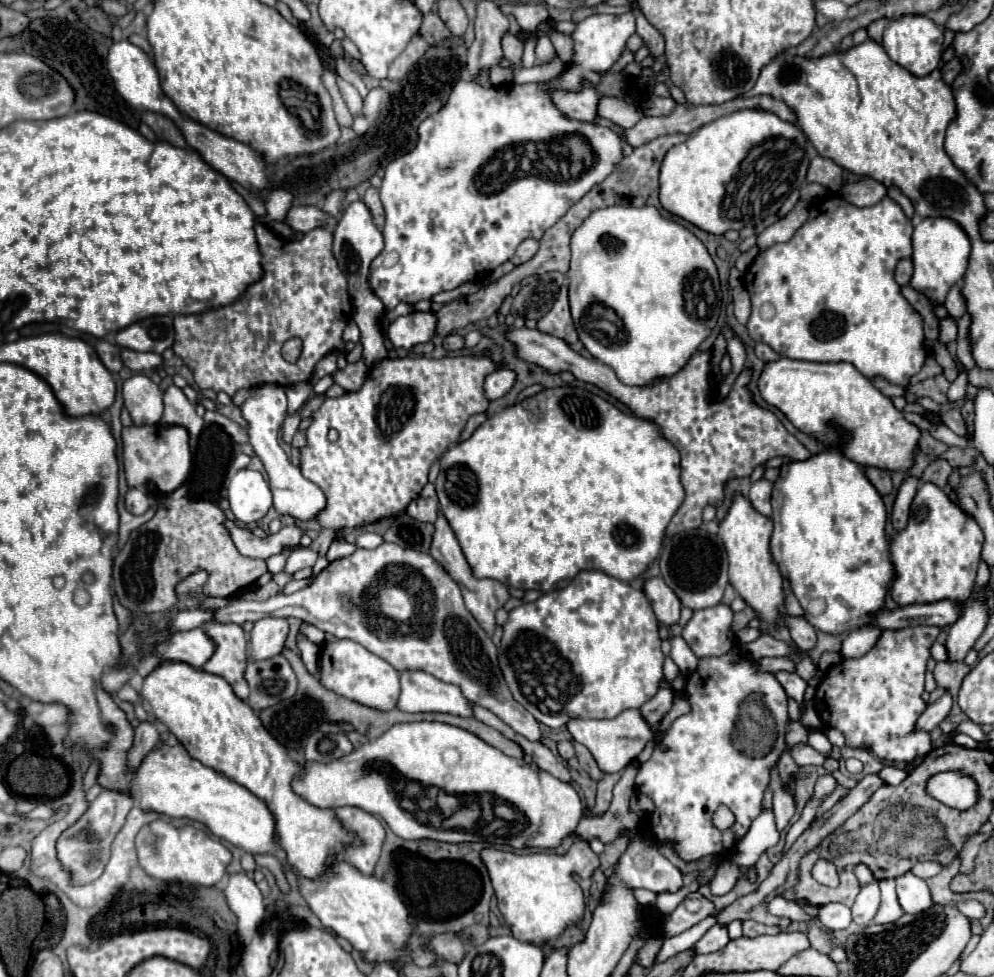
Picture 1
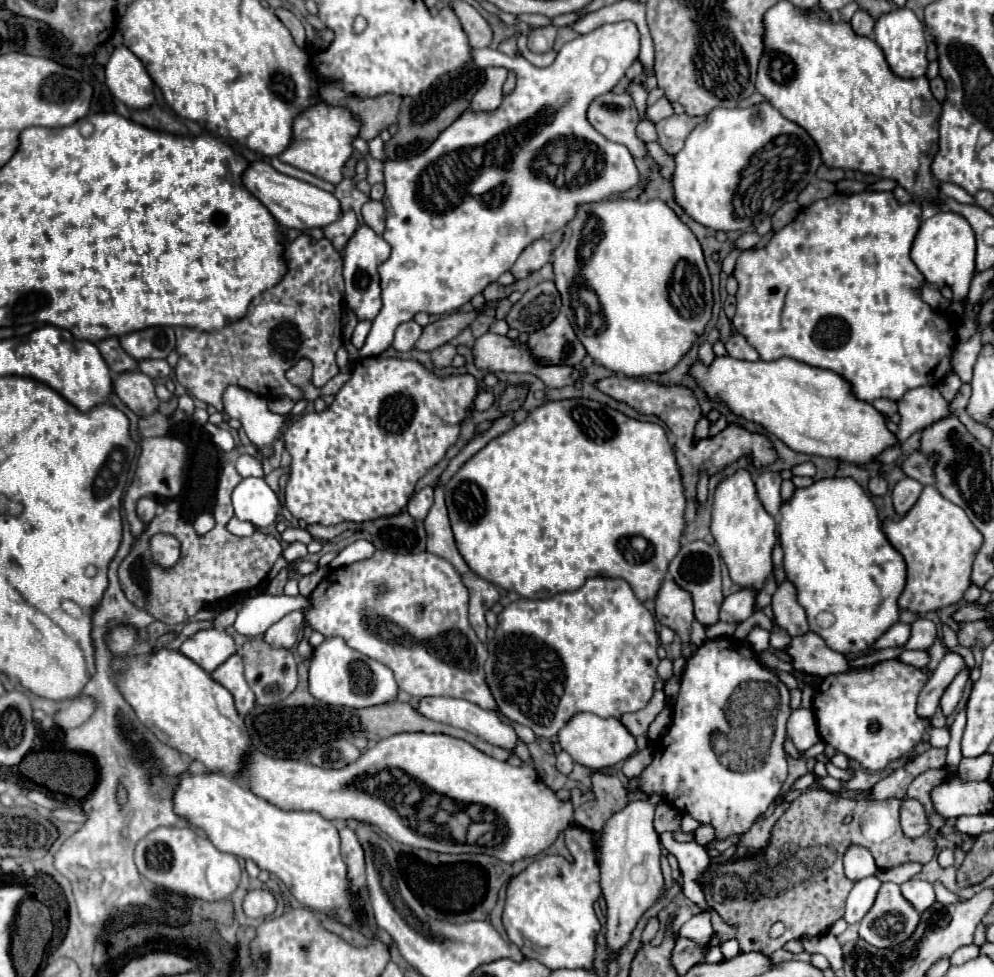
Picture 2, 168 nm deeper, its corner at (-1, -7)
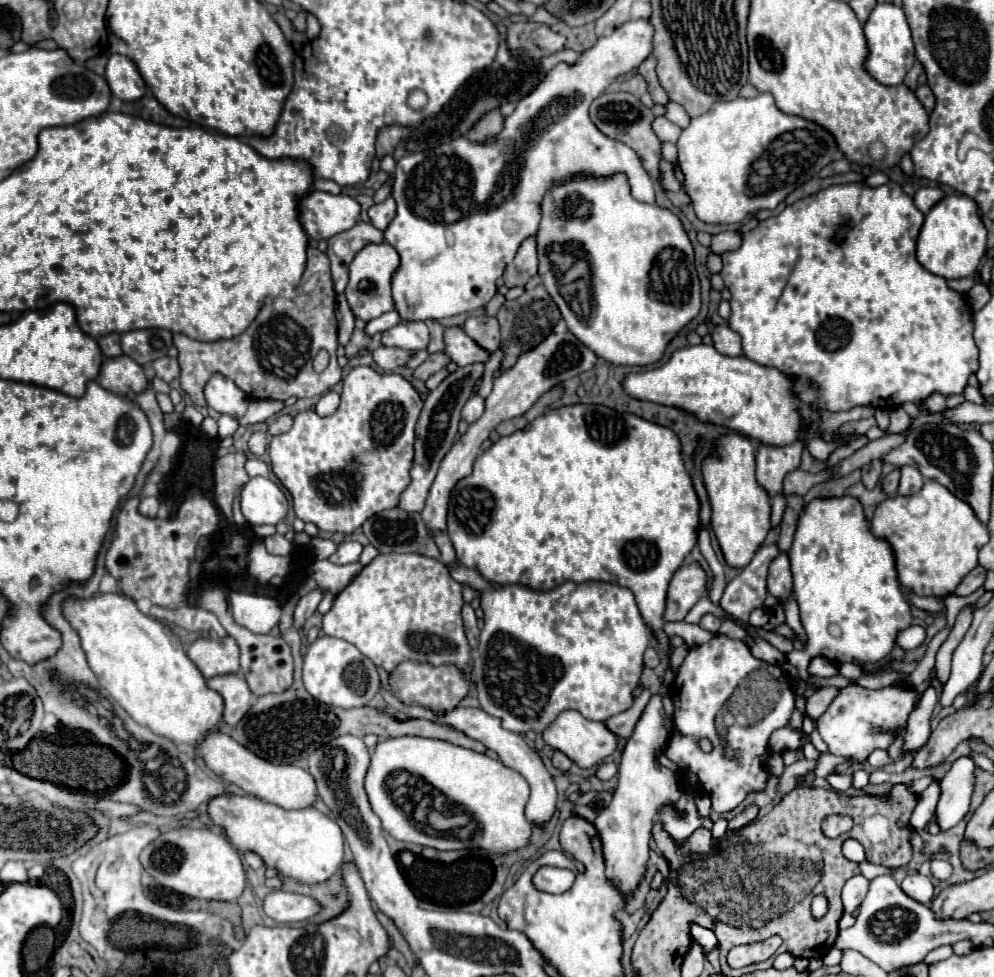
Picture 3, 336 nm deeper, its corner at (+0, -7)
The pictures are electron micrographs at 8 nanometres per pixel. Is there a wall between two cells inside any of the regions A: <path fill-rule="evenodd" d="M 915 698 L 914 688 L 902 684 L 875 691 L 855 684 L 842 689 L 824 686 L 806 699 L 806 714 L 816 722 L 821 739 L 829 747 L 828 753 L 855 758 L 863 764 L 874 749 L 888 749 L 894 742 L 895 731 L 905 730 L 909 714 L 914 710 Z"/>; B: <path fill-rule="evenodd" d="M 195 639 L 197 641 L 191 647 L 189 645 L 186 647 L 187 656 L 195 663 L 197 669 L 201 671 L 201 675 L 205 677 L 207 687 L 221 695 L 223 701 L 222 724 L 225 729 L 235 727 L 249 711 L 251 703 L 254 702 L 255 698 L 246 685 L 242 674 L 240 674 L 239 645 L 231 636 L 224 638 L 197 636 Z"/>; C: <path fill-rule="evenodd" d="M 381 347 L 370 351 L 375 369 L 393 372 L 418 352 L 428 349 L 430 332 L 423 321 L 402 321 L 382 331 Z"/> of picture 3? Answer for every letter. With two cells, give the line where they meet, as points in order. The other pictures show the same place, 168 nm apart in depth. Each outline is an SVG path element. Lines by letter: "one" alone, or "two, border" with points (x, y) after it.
A: two, border (840, 689), (828, 705), (816, 721)
B: two, border (239, 674), (221, 674), (206, 680)
C: two, border (381, 346), (398, 347), (404, 351), (411, 351), (414, 354)

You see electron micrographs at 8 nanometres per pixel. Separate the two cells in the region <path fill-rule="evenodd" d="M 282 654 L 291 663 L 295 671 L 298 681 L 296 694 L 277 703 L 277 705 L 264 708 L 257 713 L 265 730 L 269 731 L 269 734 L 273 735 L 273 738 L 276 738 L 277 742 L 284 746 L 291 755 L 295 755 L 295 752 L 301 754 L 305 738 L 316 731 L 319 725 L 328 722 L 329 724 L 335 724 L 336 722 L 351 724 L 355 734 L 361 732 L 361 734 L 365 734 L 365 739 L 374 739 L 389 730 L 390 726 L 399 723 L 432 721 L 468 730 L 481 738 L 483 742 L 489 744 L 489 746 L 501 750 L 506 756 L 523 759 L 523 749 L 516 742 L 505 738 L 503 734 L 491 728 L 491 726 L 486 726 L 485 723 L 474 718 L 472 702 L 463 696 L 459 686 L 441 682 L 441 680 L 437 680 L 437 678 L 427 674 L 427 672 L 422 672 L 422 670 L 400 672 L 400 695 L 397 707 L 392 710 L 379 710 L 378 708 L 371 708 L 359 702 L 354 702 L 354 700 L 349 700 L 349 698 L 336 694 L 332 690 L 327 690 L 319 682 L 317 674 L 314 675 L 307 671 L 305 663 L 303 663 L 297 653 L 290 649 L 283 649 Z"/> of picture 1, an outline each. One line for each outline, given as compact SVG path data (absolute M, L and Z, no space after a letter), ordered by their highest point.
M283 649L282 654L287 658L288 662L291 663L295 671L298 681L296 694L289 699L277 703L277 705L264 708L257 713L265 730L269 731L269 734L273 735L273 738L276 738L277 742L279 742L281 746L284 746L291 755L295 755L295 752L301 754L301 752L303 752L305 738L307 738L310 733L316 731L319 725L328 722L329 724L335 724L336 722L351 724L355 730L355 734L361 732L361 734L365 734L365 739L374 739L389 730L390 726L399 723L432 721L442 722L451 726L463 728L463 730L468 730L472 734L475 734L475 736L481 738L483 742L489 744L489 746L501 750L506 756L523 759L523 749L520 748L516 742L505 738L503 734L491 728L491 726L486 726L485 723L476 720L474 717L462 718L444 713L409 713L403 712L399 707L395 707L392 710L371 708L370 706L365 706L359 702L354 702L354 700L349 700L349 698L345 698L340 694L336 694L332 692L332 690L327 690L327 688L323 687L319 682L317 674L314 675L307 671L305 663L303 663L303 660L297 653L294 653L290 649Z
M422 670L400 672L400 695L397 707L409 713L444 713L462 718L473 718L472 702L467 700L461 688L446 684Z

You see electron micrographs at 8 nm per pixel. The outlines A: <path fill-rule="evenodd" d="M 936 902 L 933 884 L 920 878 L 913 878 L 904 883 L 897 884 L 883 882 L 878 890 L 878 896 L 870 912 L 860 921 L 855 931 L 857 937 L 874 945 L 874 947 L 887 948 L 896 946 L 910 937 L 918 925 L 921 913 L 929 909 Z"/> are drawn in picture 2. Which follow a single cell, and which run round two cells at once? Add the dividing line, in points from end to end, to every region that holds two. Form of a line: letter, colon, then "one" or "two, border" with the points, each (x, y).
A: two, border (899, 884), (899, 891), (902, 896), (920, 914)

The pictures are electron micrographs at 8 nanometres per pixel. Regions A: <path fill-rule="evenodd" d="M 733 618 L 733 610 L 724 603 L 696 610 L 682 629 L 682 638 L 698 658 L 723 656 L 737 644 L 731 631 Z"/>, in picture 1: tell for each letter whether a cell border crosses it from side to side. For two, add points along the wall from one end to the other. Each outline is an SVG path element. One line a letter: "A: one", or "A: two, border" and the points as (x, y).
A: one

